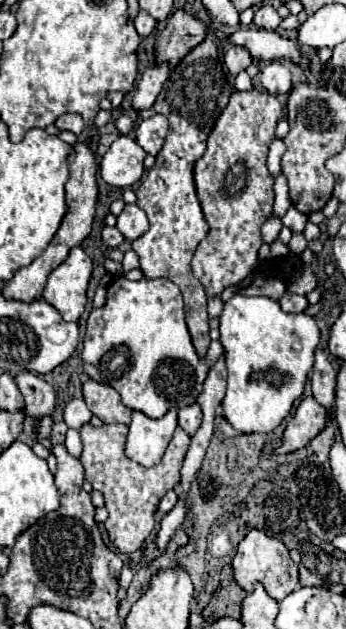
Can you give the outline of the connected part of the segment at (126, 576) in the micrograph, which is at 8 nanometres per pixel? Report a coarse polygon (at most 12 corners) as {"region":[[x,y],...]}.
{"region":[[124,565],[120,572],[117,593],[119,601],[126,598],[126,592],[133,578],[133,570]]}

